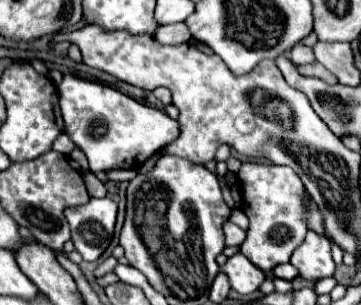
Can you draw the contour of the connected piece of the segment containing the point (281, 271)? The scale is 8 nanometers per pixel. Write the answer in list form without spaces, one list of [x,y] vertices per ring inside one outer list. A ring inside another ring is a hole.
[[[286,263],[286,265],[278,265],[278,267],[272,271],[272,275],[276,275],[276,277],[282,277],[282,279],[288,279],[288,281],[292,281],[292,279],[296,279],[296,277],[298,277],[298,269],[296,269],[294,265]]]

